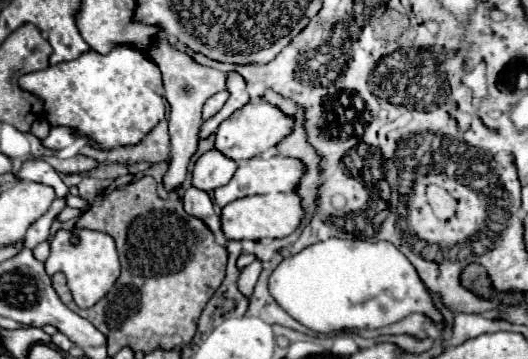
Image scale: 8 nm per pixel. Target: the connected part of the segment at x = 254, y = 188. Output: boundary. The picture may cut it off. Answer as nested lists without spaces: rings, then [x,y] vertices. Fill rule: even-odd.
[[[264,155],[264,157],[252,157],[244,163],[238,165],[234,177],[230,179],[228,185],[224,187],[218,187],[214,191],[214,203],[224,207],[240,197],[250,197],[250,195],[260,195],[260,193],[274,193],[274,191],[280,191],[280,193],[290,193],[292,189],[296,189],[300,177],[302,177],[302,163],[298,159],[292,159],[292,157],[282,157],[282,155]]]

